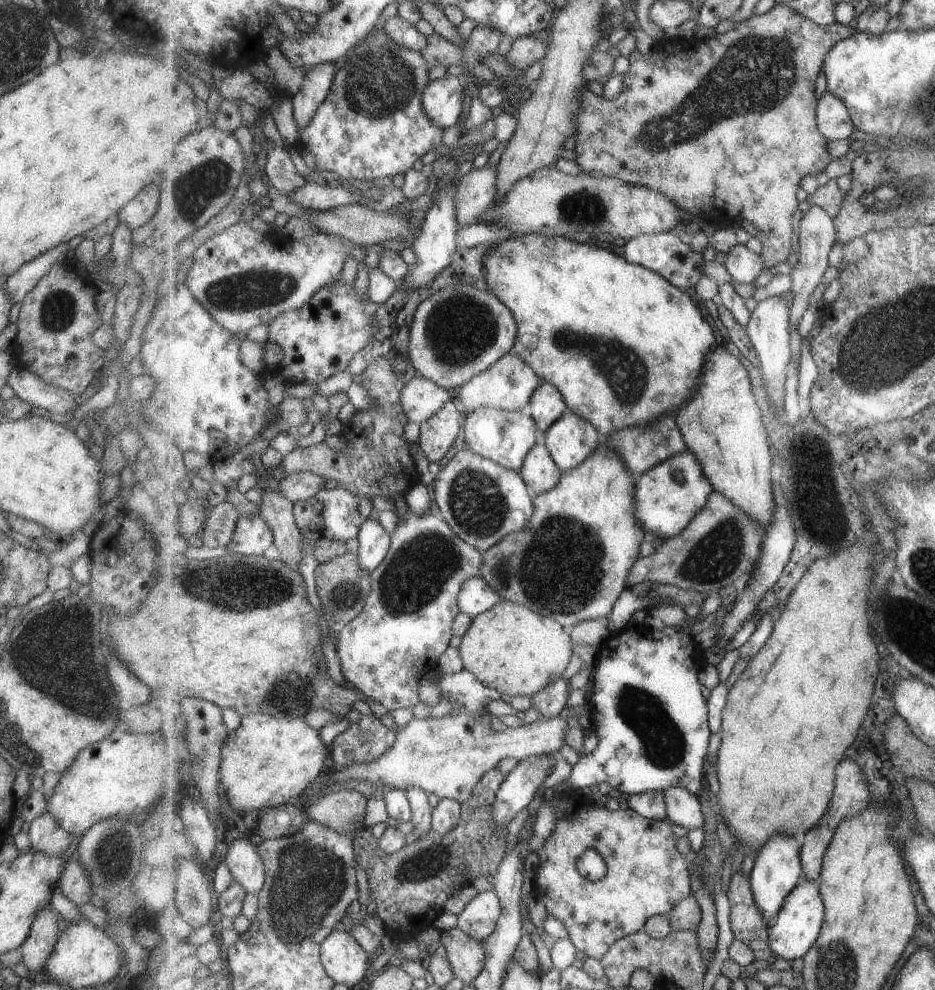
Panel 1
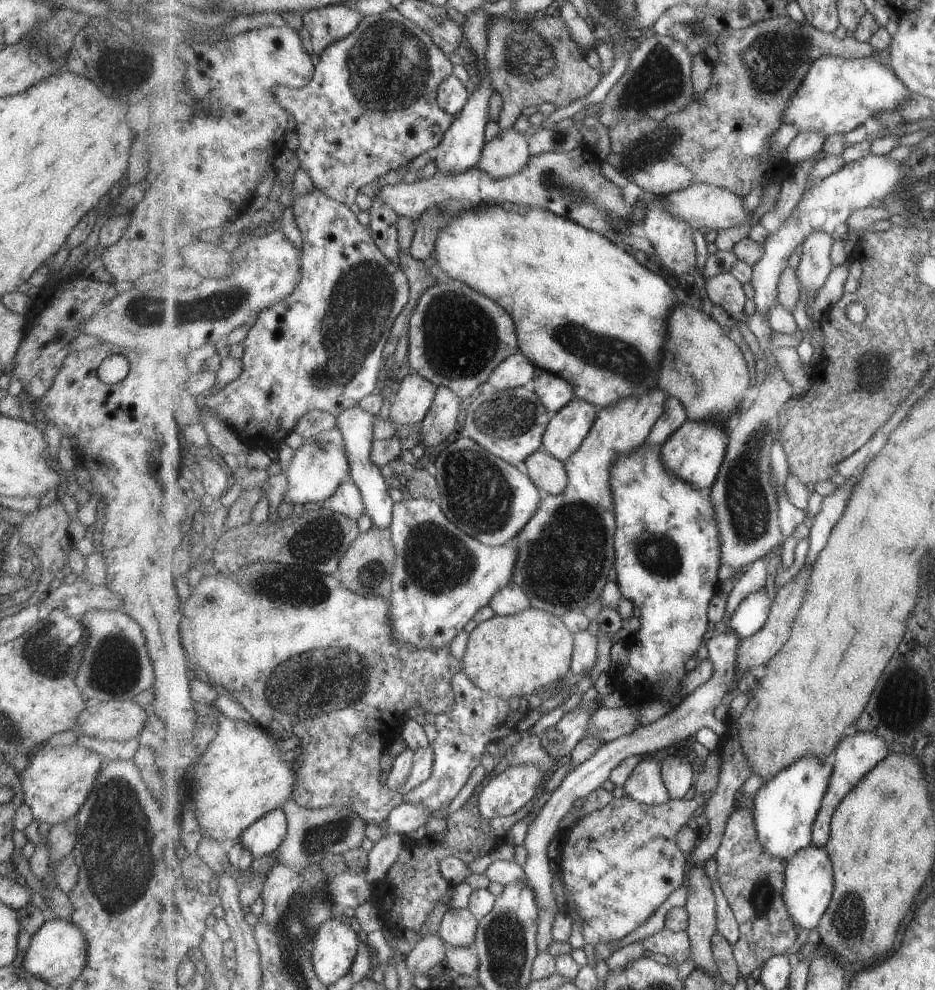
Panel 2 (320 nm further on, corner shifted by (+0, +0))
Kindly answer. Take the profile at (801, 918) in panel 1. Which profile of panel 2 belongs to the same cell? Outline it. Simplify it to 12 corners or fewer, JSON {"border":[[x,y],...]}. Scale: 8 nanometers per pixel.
{"border":[[807,846],[786,866],[793,922],[818,928],[831,904],[833,862]]}

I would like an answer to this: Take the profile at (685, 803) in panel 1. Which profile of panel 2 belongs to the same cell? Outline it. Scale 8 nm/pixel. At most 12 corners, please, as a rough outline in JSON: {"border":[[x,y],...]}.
{"border":[[665,757],[662,777],[671,799],[693,788],[693,766]]}

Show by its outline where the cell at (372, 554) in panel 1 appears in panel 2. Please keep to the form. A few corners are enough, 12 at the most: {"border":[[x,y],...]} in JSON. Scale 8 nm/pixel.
{"border":[[353,406],[338,417],[372,524],[390,528],[395,502],[371,460],[375,415]]}

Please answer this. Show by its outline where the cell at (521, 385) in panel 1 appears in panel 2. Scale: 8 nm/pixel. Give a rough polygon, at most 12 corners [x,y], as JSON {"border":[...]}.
{"border":[[519,350],[501,362],[485,388],[517,390],[540,372]]}

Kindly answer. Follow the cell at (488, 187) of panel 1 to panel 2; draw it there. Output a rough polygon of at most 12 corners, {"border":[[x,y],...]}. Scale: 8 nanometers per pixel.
{"border":[[501,130],[477,164],[493,180],[511,178],[531,159],[528,137]]}

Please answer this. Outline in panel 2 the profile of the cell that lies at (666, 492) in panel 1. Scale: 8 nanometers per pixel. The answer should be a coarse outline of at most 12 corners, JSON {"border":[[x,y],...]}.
{"border":[[688,419],[661,448],[669,472],[707,493],[729,440]]}

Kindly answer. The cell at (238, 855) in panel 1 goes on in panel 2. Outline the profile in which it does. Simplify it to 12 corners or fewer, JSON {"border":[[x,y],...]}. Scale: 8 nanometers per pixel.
{"border":[[282,808],[237,839],[253,857],[275,852],[288,834]]}

